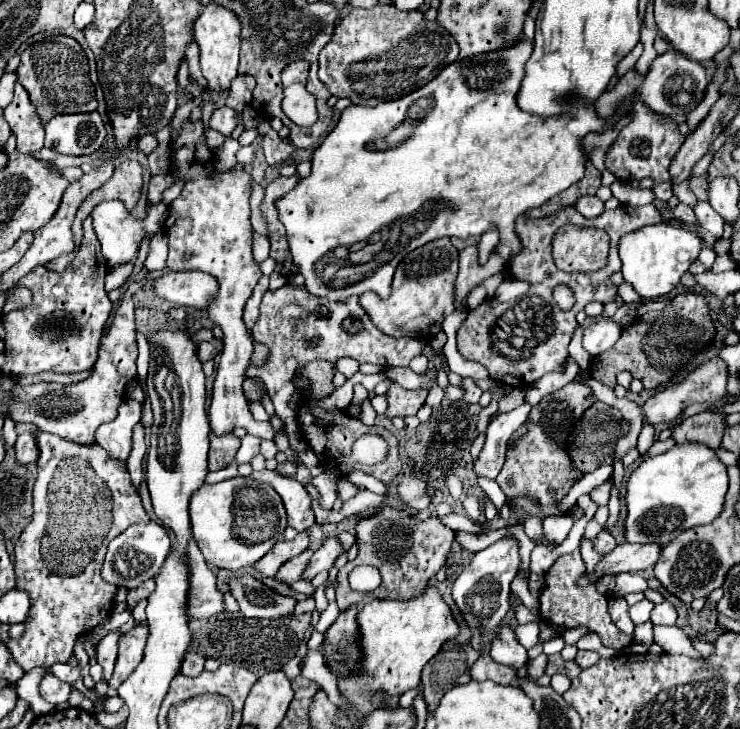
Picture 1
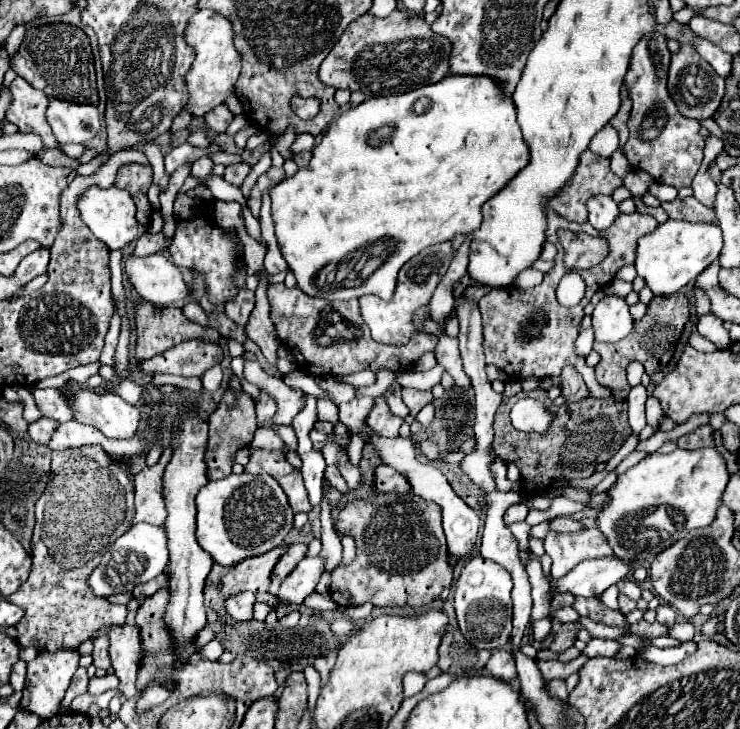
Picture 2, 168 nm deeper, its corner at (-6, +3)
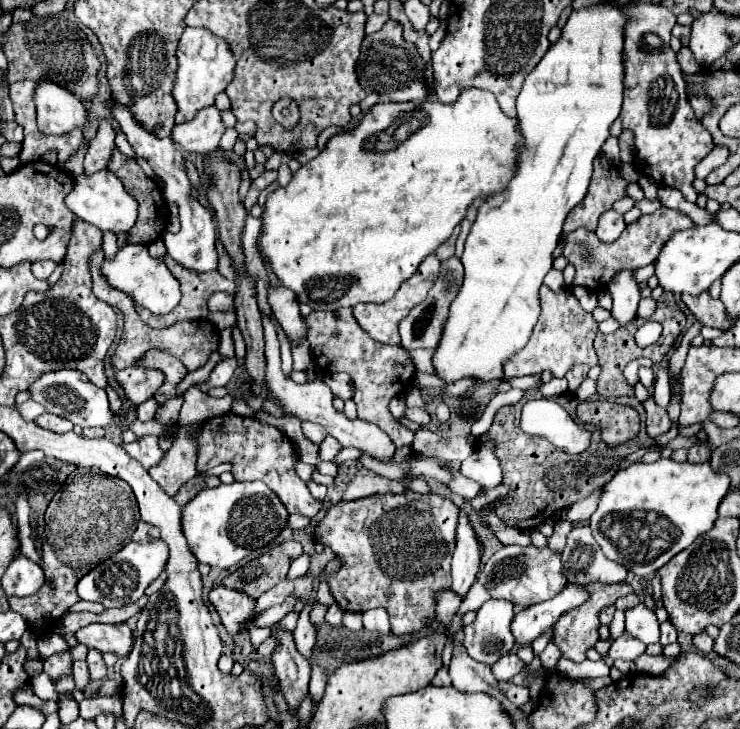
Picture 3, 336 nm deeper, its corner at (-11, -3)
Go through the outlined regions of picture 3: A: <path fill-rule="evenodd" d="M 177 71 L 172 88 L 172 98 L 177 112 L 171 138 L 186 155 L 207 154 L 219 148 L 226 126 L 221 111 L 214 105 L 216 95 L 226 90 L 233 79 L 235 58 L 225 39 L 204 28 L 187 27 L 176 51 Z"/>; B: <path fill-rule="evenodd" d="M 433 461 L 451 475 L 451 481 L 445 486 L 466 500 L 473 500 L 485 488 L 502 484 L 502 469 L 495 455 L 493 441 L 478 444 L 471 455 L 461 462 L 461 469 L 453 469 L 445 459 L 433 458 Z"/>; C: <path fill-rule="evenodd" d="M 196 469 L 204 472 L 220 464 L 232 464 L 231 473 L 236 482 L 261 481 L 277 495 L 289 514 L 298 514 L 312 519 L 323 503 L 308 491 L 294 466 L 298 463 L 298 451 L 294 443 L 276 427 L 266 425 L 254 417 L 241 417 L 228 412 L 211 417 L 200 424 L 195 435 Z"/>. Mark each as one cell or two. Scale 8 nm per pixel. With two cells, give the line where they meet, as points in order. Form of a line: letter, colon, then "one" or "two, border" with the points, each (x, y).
A: two, border (213, 104), (202, 108), (189, 120), (175, 124)
B: two, border (459, 471), (475, 480), (483, 488)
C: one

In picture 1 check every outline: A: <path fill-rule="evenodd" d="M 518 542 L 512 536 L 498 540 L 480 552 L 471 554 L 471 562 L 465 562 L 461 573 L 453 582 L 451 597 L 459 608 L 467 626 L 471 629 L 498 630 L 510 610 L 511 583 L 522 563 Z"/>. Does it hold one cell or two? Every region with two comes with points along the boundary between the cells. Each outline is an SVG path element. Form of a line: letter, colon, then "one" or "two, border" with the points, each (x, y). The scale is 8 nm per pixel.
A: one

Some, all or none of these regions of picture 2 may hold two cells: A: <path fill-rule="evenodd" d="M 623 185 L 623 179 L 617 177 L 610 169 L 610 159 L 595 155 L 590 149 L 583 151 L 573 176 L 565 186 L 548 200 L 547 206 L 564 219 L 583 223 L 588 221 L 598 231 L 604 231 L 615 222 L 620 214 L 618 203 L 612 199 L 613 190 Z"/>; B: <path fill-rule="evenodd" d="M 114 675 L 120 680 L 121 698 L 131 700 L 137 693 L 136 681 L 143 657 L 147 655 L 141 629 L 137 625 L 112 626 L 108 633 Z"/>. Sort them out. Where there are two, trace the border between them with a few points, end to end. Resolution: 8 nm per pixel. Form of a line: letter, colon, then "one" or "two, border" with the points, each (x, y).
A: two, border (610, 196), (602, 193), (593, 194), (586, 201), (585, 206), (588, 220)
B: one

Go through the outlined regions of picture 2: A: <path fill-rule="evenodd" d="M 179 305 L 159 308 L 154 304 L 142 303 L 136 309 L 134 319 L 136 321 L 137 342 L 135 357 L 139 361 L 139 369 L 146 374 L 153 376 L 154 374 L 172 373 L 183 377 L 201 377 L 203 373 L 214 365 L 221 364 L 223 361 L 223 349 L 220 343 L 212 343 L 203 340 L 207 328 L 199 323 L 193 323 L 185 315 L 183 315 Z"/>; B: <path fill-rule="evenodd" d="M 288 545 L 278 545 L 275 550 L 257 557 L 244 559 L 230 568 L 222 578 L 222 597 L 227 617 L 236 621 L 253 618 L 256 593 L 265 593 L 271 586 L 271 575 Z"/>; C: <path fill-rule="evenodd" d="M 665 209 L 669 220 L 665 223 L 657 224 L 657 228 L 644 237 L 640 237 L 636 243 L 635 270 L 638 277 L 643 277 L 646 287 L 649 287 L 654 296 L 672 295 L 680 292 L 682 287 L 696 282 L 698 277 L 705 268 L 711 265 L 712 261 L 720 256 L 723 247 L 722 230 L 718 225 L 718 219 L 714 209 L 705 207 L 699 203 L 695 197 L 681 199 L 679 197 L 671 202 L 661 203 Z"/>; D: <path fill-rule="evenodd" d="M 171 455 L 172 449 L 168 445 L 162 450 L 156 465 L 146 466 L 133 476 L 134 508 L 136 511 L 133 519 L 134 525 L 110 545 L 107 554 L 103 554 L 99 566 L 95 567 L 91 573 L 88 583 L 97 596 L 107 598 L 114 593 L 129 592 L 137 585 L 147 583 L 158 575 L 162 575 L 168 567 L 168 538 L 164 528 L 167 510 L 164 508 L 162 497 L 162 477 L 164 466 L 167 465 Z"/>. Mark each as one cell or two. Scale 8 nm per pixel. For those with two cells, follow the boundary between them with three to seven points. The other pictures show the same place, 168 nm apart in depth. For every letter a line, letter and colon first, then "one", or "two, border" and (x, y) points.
A: two, border (202, 339), (183, 340), (139, 363)
B: two, border (254, 594), (247, 590), (230, 594), (224, 598)
C: two, border (669, 219), (684, 219), (687, 221), (717, 224)
D: two, border (134, 524), (143, 521), (163, 526)

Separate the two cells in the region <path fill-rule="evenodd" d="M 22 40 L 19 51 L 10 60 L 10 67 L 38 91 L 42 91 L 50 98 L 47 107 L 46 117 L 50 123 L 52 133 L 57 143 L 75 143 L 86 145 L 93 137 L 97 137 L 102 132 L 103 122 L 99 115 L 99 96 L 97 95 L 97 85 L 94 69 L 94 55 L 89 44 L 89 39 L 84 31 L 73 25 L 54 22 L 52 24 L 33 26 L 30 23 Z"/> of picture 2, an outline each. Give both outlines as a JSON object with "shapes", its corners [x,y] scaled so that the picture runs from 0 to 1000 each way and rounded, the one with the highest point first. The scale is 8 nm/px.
{"shapes":[[[[73,30],[45,36],[41,32],[26,70],[14,82],[14,92],[51,125],[65,134],[86,140],[134,144],[127,95],[127,75],[114,43],[99,34]]],[[[72,134],[66,137],[62,160],[76,195],[84,198],[116,199],[141,173],[130,145]]]]}

